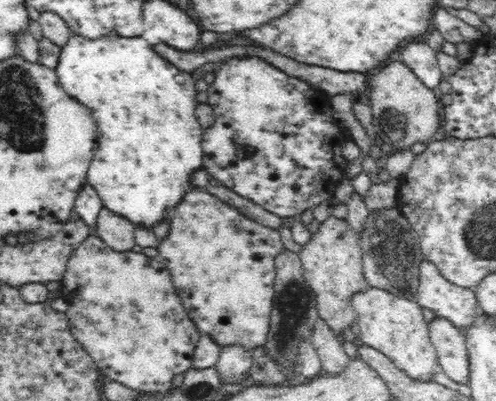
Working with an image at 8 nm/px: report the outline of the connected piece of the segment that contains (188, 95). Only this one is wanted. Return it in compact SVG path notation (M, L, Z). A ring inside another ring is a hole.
M108 32L106 36L100 36L96 40L88 40L82 35L71 34L70 39L66 42L66 46L62 46L58 66L55 68L58 75L60 86L66 90L66 94L70 94L72 98L76 98L78 102L86 104L92 114L94 114L94 120L96 120L96 126L98 126L98 152L90 164L90 170L87 171L88 185L94 187L94 191L97 192L98 197L102 200L103 206L107 210L116 213L116 215L122 216L130 223L142 224L143 226L154 227L159 222L170 218L172 210L184 199L192 187L195 186L195 179L203 167L204 151L202 148L203 141L203 129L200 127L194 110L198 103L196 103L196 86L195 80L188 72L182 72L178 70L174 64L160 58L158 53L154 51L153 45L150 44L143 36L136 38L128 38L124 36L118 36L115 32Z

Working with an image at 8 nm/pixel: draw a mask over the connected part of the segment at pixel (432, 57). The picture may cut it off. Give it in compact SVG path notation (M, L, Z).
M418 40L408 42L398 48L401 62L403 62L428 88L438 88L445 78L438 68L436 51L428 43Z

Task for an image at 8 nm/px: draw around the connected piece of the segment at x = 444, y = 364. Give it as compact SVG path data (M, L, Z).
M436 317L429 322L429 339L437 352L439 370L458 384L468 384L469 354L463 330Z

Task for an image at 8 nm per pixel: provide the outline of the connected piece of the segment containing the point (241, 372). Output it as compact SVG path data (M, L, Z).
M230 344L221 347L221 353L214 367L222 382L236 384L242 382L249 375L251 366L251 350L240 344Z

